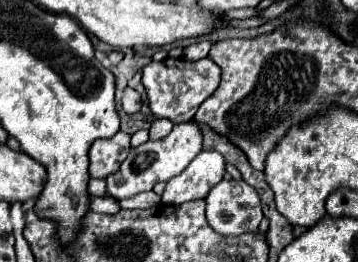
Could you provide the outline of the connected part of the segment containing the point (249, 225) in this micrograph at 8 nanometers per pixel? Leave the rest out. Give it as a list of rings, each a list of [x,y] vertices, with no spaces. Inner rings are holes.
[[[223,179],[209,191],[205,201],[209,225],[225,237],[255,233],[263,219],[259,195],[243,179]]]

